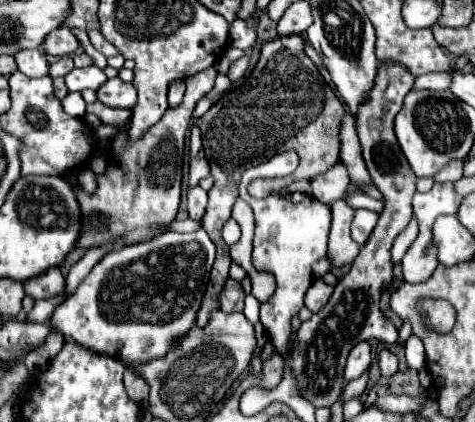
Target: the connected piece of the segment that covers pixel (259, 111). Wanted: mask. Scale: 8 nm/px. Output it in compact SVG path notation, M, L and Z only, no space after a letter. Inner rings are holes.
M288 35L264 43L260 49L260 59L250 77L242 85L222 95L202 117L192 121L202 131L204 153L210 163L212 177L216 179L214 187L208 191L208 207L202 217L202 227L218 247L210 281L196 313L198 327L204 327L212 309L218 309L216 295L228 279L232 259L230 249L222 239L222 227L230 219L232 205L238 199L238 183L244 169L258 165L258 161L264 161L274 153L296 149L302 161L294 177L288 177L288 181L314 179L338 163L338 127L342 115L344 103L334 95L318 67L304 53L304 39L300 35Z

